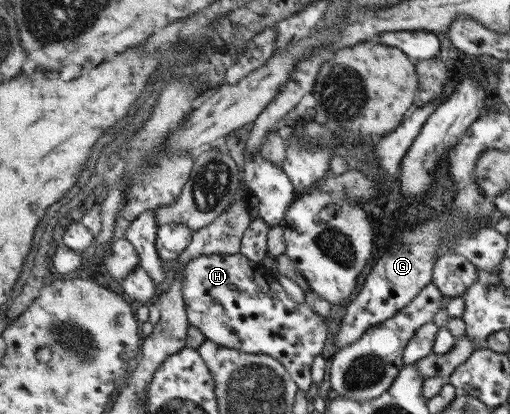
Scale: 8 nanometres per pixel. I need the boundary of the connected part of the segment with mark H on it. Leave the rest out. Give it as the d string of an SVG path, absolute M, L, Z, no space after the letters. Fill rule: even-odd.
M241 252L238 254L209 254L202 255L190 260L184 268L184 301L186 301L186 309L190 323L200 330L205 336L205 339L215 341L216 344L223 345L226 348L233 348L240 352L252 353L252 354L269 354L270 356L276 357L291 373L292 378L297 382L299 388L302 389L306 394L308 388L316 387L312 384L312 364L316 360L316 356L322 355L324 348L326 348L326 336L328 336L328 324L326 324L326 318L316 314L308 304L298 304L296 300L290 298L290 294L286 294L286 290L280 286L280 282L276 280L275 274L273 274L269 268L264 267L260 262L255 262L247 259Z

